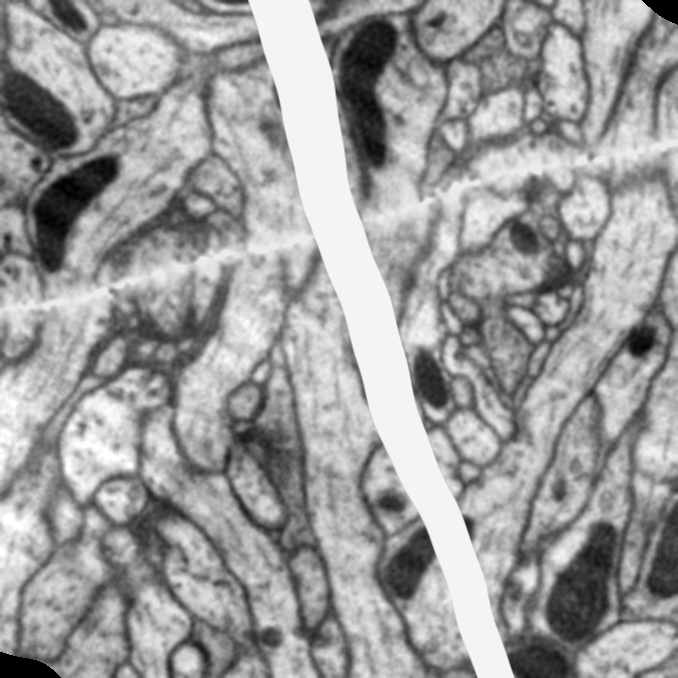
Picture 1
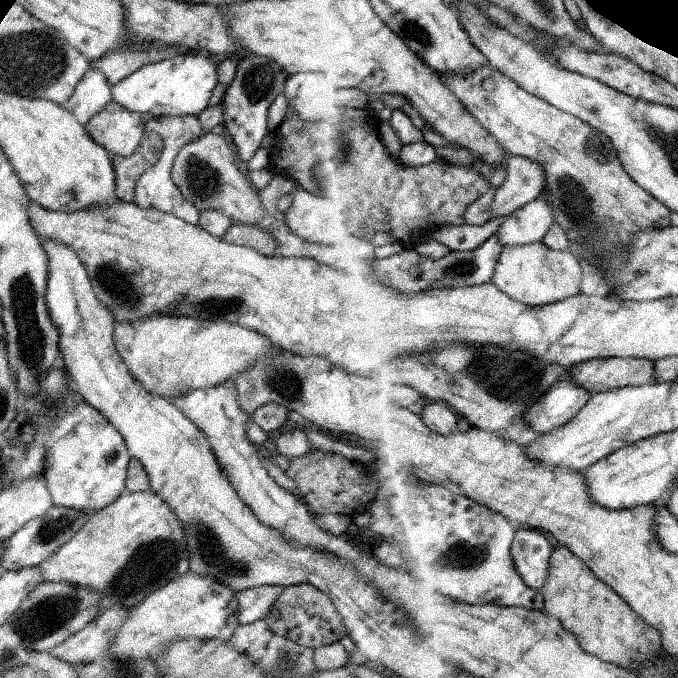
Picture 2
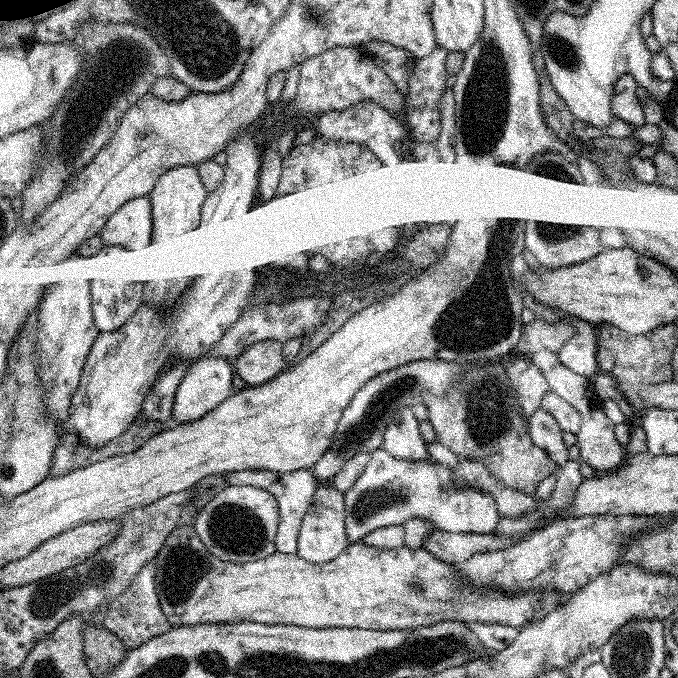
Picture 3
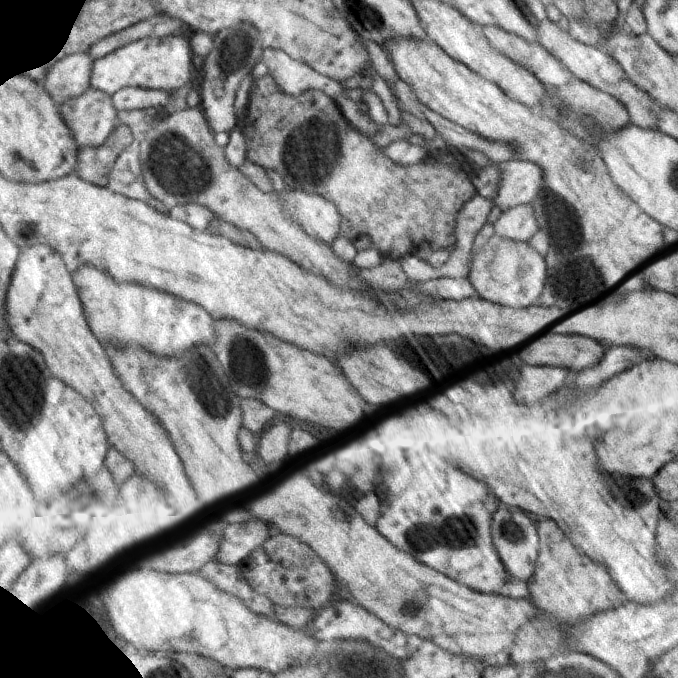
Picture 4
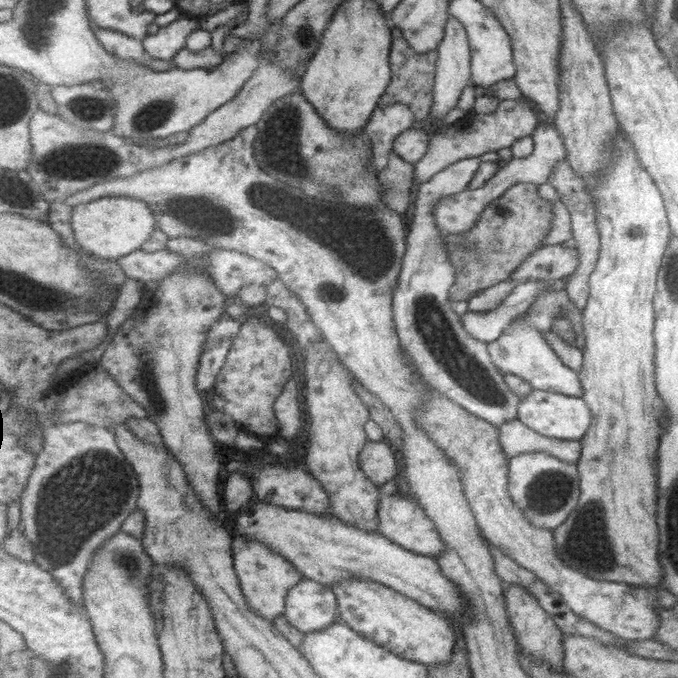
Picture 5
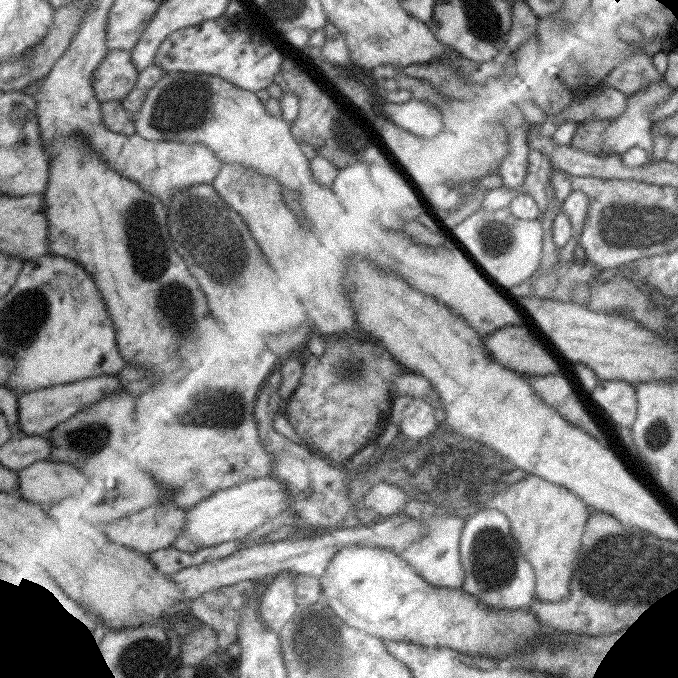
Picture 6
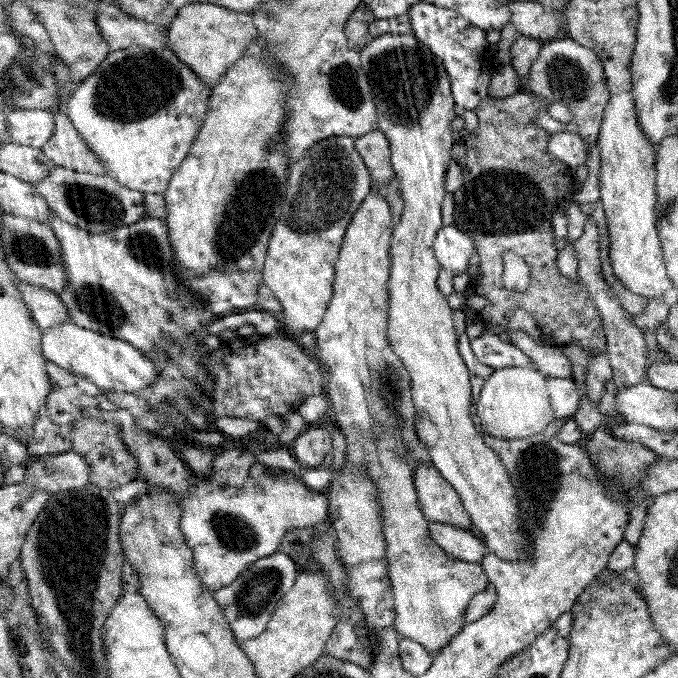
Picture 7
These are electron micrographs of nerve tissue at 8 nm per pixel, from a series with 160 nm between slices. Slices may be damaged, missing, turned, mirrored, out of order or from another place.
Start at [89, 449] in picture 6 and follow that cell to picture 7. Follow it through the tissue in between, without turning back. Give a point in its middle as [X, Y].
[96, 203]

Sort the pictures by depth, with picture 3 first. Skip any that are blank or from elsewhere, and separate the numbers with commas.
3, 5, 1, 2, 4, 7, 6

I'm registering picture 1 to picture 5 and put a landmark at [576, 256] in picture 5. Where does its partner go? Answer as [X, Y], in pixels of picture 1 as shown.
[555, 303]

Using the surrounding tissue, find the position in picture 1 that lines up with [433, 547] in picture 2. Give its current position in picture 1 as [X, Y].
[115, 414]

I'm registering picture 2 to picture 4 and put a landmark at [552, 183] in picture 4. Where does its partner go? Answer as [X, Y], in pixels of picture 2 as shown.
[570, 173]

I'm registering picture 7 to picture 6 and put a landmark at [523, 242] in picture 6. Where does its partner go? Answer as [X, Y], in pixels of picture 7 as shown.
[543, 416]

